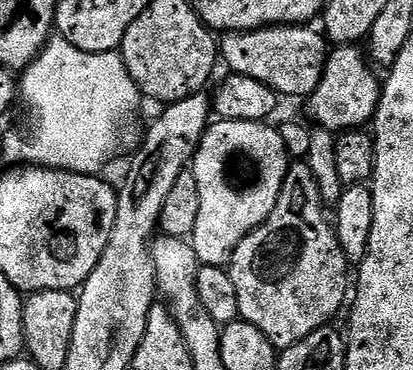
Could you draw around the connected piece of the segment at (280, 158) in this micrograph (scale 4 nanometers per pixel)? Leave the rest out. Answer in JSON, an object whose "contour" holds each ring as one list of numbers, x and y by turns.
{"contour":[[219,119,207,126,207,134,201,139,199,150,196,151,195,160,193,162,193,172,197,179,197,191,201,195,201,211,197,211,197,227,192,231,189,238,192,247,195,249,195,254,197,255,200,265,226,266,231,260,232,251,238,247,241,243,241,239,245,239,253,230,257,227,261,227,261,223,265,223,265,219,269,219,273,207,277,207,277,199,281,195,281,187,285,183,289,158,285,151,285,143,281,139,278,128,272,127,272,129,270,129,269,125,270,124,262,121,225,121]]}

